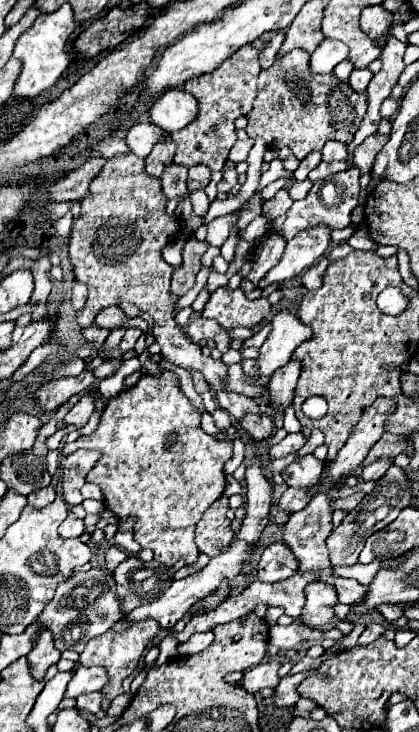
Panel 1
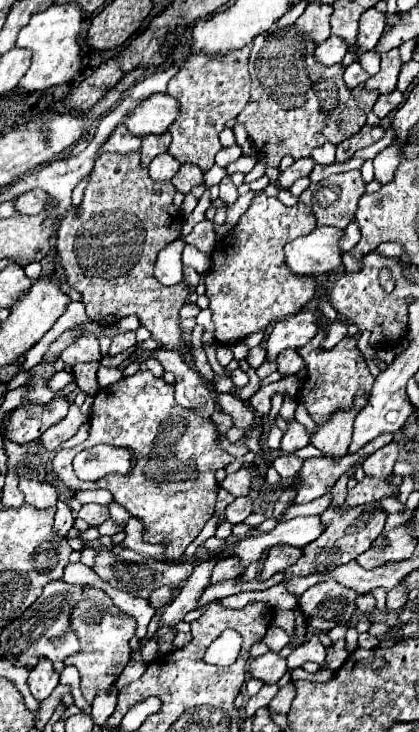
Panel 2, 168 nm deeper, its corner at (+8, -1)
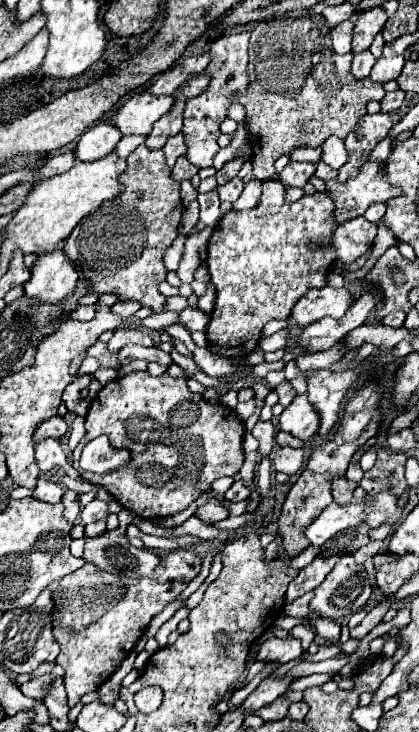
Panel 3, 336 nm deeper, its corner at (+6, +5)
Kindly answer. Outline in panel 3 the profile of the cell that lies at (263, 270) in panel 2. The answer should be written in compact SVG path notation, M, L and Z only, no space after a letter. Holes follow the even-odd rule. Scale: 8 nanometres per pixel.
M264 181L262 201L250 211L230 211L214 227L208 241L208 271L216 285L216 305L206 329L208 349L220 357L246 357L256 351L262 329L270 319L288 319L296 301L312 287L324 287L326 275L336 261L332 233L336 229L334 203L326 193L306 195L300 201L286 201L286 185L280 181Z

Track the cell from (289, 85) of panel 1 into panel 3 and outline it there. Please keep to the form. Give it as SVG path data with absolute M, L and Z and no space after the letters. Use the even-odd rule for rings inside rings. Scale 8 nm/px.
M328 29L328 33L314 33L314 37L312 37L312 33L306 33L306 35L288 35L286 49L280 49L280 51L286 51L286 57L266 59L266 65L248 67L250 85L248 85L248 89L246 89L244 93L238 93L238 95L236 95L236 101L238 101L240 105L244 105L244 109L246 109L248 141L250 141L250 145L252 145L252 163L254 163L254 171L252 171L252 175L254 175L256 179L260 179L260 181L268 181L268 179L276 177L274 161L276 161L278 157L282 157L282 155L288 155L288 153L290 153L292 149L296 149L296 147L320 147L320 145L324 143L324 139L328 139L328 137L332 137L332 135L336 135L336 137L340 137L340 139L346 139L346 135L348 135L352 129L356 129L358 119L366 115L366 103L368 103L368 101L372 101L372 99L380 101L380 99L386 95L380 83L374 83L374 81L370 81L368 77L358 81L358 79L350 73L350 59L352 59L352 53L350 53L350 55L346 55L346 59L342 59L340 55L336 55L334 51L330 51L330 45L328 45L328 43L330 43L330 29Z

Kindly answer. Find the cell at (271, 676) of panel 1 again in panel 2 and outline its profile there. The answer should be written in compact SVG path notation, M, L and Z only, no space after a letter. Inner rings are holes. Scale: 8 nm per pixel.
M268 651L262 657L256 657L250 661L250 677L262 681L262 683L278 683L278 679L286 673L286 661L278 657L278 653Z

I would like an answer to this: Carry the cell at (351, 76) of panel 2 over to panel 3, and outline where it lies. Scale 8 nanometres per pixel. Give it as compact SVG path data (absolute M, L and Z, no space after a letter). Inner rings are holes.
M370 51L356 53L356 55L354 55L354 61L352 61L352 75L354 75L356 79L368 77L374 63L376 63L376 57L374 57Z

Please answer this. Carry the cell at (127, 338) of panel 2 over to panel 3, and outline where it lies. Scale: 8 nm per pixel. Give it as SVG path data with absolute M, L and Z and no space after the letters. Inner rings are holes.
M116 329L114 337L108 341L108 349L118 351L120 347L124 347L128 343L136 343L136 345L144 345L144 347L154 345L152 337L148 333L144 333L144 331L140 331L140 329Z

